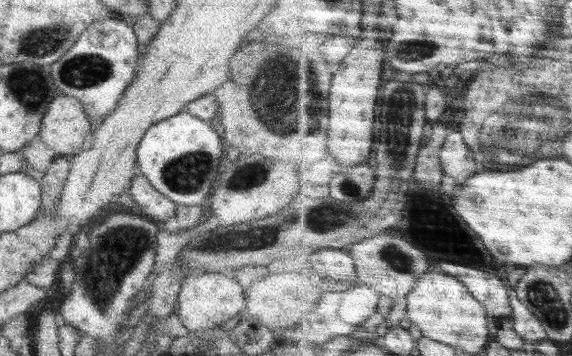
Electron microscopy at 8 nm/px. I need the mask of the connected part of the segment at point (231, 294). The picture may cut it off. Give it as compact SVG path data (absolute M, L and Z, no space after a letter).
M192 273L182 279L178 302L180 322L190 331L190 334L205 336L208 330L218 328L229 318L245 313L245 288L229 273Z

